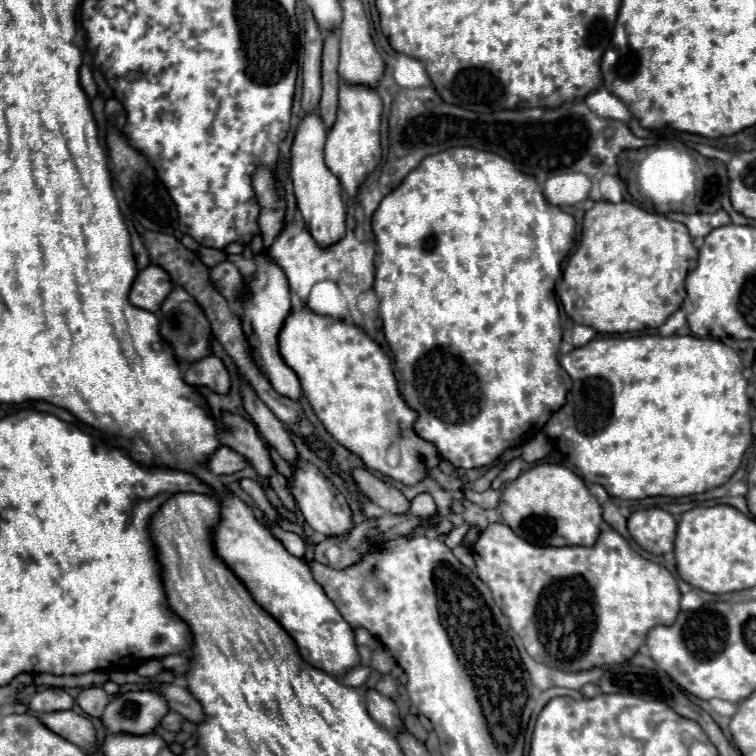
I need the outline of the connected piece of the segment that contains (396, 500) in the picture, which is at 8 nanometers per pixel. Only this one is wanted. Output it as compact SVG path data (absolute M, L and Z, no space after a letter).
M354 469L354 479L360 493L370 499L374 505L390 511L392 515L402 515L410 509L410 501L392 485L380 481L366 469Z

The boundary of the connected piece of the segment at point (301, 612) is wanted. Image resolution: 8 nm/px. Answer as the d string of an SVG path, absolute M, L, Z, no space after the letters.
M236 495L222 497L222 519L214 529L214 545L224 563L248 587L252 597L292 635L300 655L310 665L324 669L334 677L342 677L342 673L360 665L352 627L338 613L324 589L314 581L306 561L290 555Z

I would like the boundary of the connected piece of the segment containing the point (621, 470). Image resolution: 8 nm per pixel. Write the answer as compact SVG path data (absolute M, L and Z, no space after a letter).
M636 335L636 337L598 337L592 339L590 343L572 349L560 359L560 365L566 369L566 373L572 377L572 391L568 393L566 405L548 419L544 431L552 439L554 447L566 457L568 463L572 463L578 473L582 475L584 481L598 483L602 485L608 495L620 497L620 499L644 499L644 497L658 497L658 495L668 495L668 497L682 497L682 495L694 495L694 493L704 493L708 489L724 485L734 471L740 467L742 455L746 447L752 443L752 431L750 431L750 401L746 395L748 381L742 375L742 359L740 355L724 345L718 339L712 337L694 337L694 335Z

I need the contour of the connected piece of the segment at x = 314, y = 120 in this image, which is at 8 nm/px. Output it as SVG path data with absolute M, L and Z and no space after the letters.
M318 113L304 115L292 143L290 177L294 181L294 195L296 195L298 211L304 219L306 231L314 237L314 241L320 247L330 247L338 243L346 233L346 209L344 209L344 201L340 193L340 181L328 171L324 163L324 143L326 143L326 129Z

